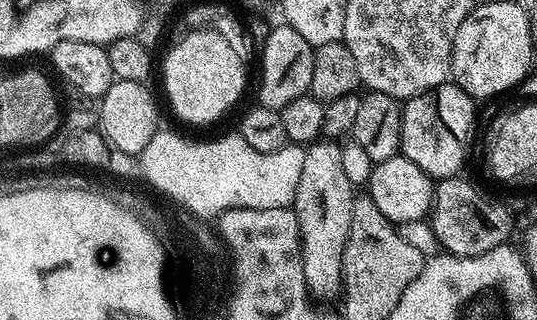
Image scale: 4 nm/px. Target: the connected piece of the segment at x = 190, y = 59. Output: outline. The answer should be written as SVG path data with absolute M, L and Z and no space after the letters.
M199 27L196 28L194 31L187 31L191 33L187 33L184 35L183 38L180 39L179 42L176 43L175 46L172 47L171 50L167 53L167 58L164 61L161 61L161 73L163 69L163 85L167 88L167 97L171 100L171 109L173 112L176 113L177 116L180 117L183 121L188 121L191 125L207 125L210 121L215 121L218 119L222 113L227 113L230 111L231 108L234 107L235 104L239 101L239 96L243 93L243 88L247 85L247 73L243 70L243 61L239 58L239 53L237 50L231 46L231 41L227 37L222 37L219 33L214 33L214 28L211 27Z

